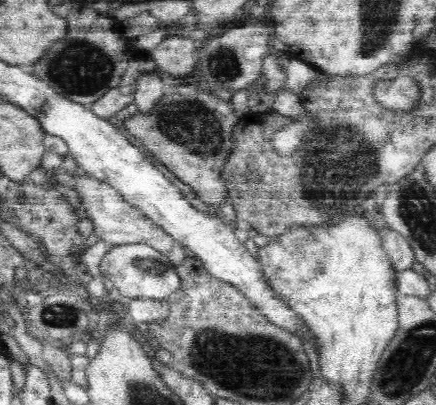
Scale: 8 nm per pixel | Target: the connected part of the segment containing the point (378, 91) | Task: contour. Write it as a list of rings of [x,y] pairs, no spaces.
[[[402,76],[396,80],[377,81],[372,95],[376,103],[388,111],[410,113],[420,99],[420,86],[417,79]]]

